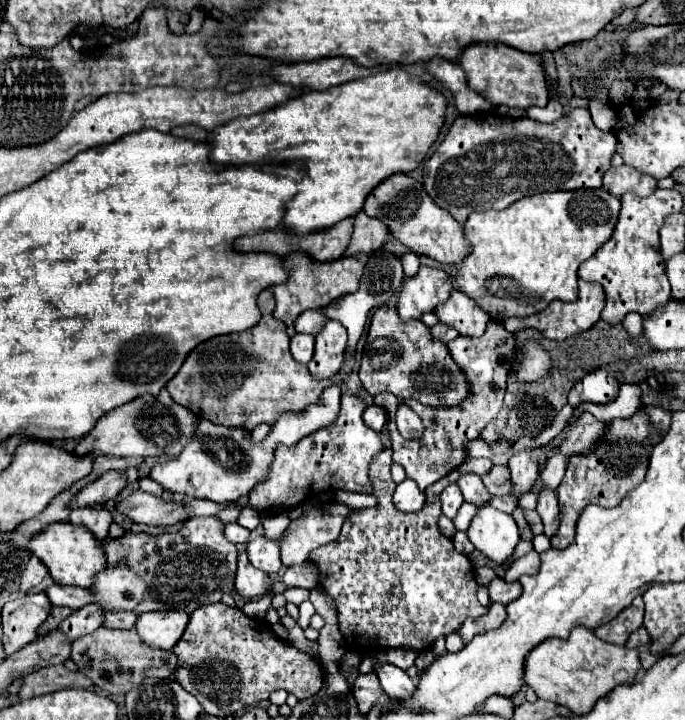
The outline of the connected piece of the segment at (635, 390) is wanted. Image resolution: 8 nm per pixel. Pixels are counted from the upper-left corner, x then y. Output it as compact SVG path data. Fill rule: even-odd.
M621 385L619 395L615 401L607 403L607 405L593 405L593 403L583 403L573 411L573 417L589 411L595 419L599 421L613 421L613 419L629 419L631 413L637 411L637 407L641 405L641 389L637 385Z

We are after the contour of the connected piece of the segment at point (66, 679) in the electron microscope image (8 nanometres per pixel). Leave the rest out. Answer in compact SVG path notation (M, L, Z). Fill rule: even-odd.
M49 665L43 667L35 673L29 673L23 679L21 685L21 699L31 699L35 695L45 695L45 693L53 693L65 687L83 687L83 689L93 689L91 681L87 681L87 677L83 677L83 673L75 671L67 671L63 665Z

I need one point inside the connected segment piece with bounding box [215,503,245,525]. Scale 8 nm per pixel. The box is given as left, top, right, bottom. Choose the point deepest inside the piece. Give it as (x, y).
(229, 515)

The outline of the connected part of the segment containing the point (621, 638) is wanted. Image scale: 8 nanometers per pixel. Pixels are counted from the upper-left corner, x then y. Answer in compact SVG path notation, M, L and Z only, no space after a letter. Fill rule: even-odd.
M637 597L627 609L623 609L613 621L609 621L609 625L597 627L595 635L603 641L625 645L629 635L641 625L643 625L643 599Z

